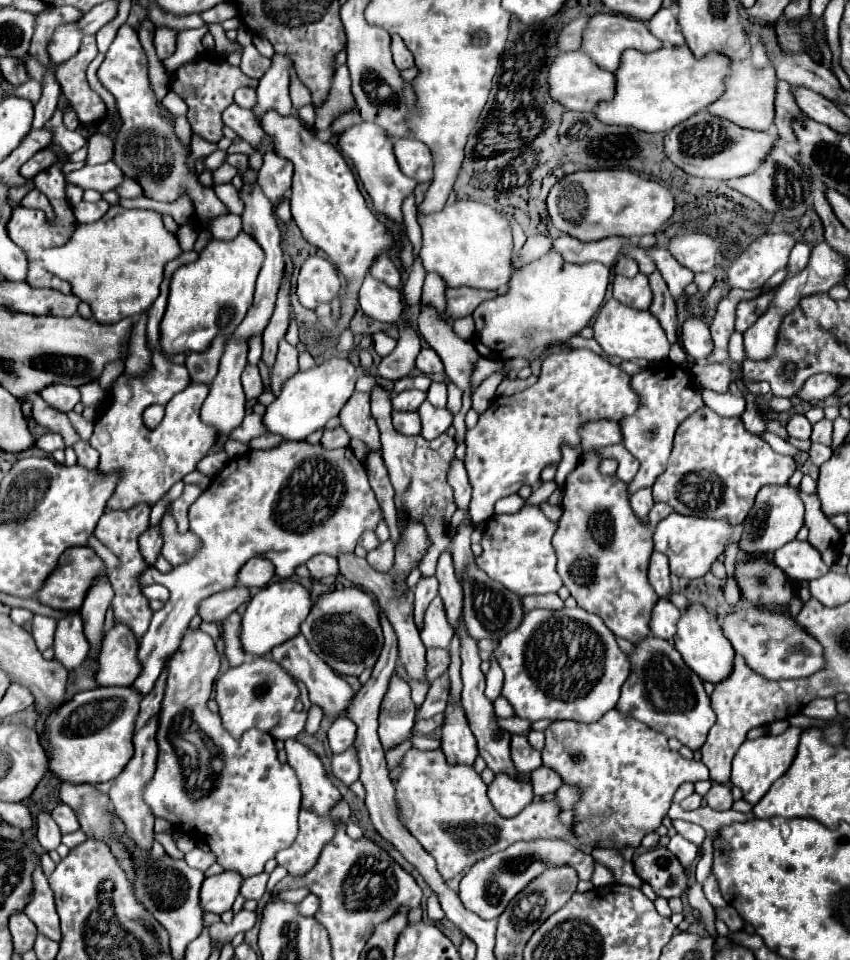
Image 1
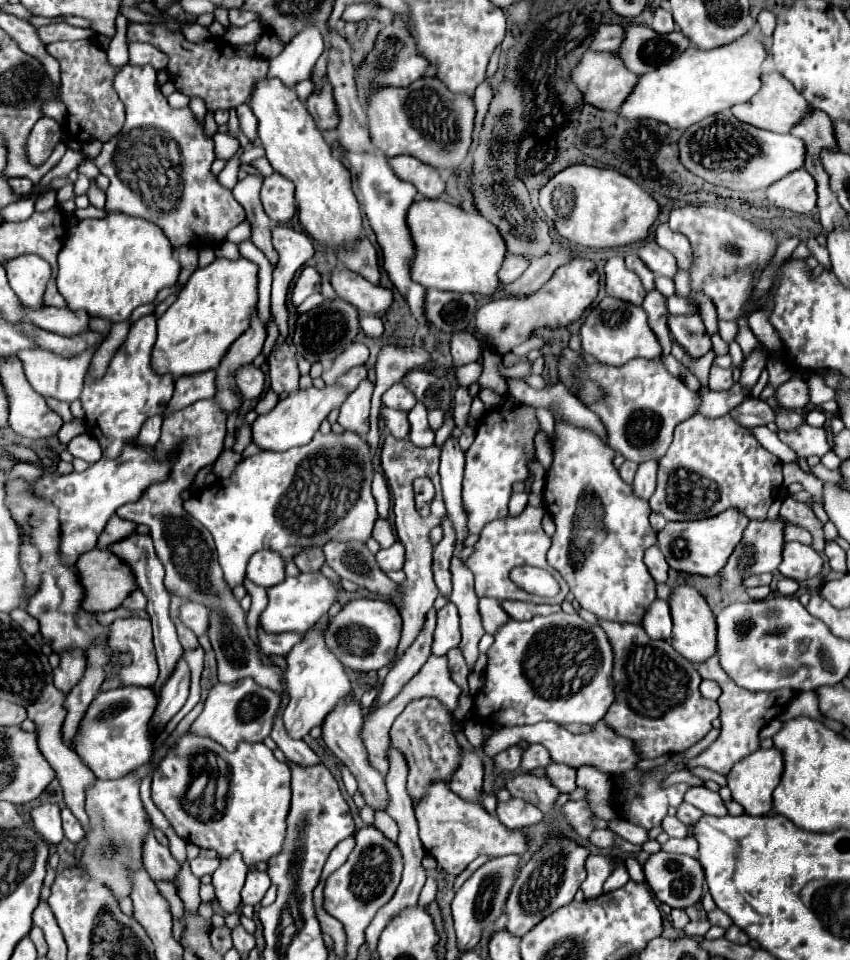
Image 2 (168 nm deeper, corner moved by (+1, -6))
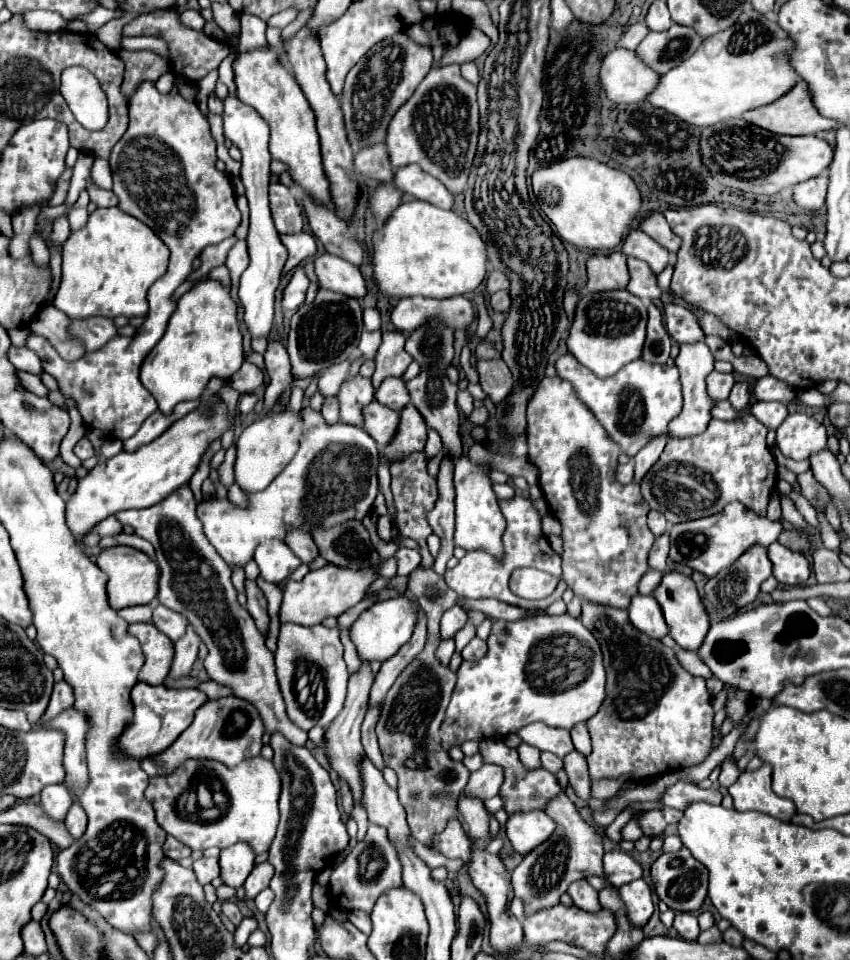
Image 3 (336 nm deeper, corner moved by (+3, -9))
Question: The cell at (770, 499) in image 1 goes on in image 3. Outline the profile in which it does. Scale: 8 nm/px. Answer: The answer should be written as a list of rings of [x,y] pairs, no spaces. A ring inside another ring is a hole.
[[[762,545],[750,547],[732,567],[722,569],[716,577],[708,579],[708,583],[704,587],[704,593],[706,593],[704,607],[706,607],[708,615],[710,615],[710,619],[714,619],[714,621],[726,619],[730,615],[736,615],[746,605],[750,605],[758,597],[762,581],[766,581],[770,575],[772,575],[772,563],[770,563],[770,559],[766,555],[766,549]]]

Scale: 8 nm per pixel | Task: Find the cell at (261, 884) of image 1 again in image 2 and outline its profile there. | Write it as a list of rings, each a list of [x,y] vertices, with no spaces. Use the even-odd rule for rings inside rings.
[[[250,870],[248,878],[246,878],[246,884],[242,888],[242,904],[250,904],[250,906],[260,904],[260,900],[264,898],[268,888],[270,888],[268,874],[258,872],[258,870]]]

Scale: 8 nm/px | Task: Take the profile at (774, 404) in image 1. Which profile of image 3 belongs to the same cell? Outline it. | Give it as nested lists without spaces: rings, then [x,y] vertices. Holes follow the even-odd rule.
[[[716,401],[714,407],[712,407],[712,417],[728,421],[728,419],[736,419],[736,417],[740,417],[740,413],[736,413],[736,411],[732,409],[730,401]]]

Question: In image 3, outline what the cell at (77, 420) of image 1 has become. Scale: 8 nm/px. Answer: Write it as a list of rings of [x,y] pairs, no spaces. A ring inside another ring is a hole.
[[[16,371],[16,373],[18,373],[20,383],[22,383],[28,391],[32,391],[32,393],[36,393],[36,395],[40,395],[40,397],[46,397],[46,395],[48,395],[48,389],[46,389],[44,383],[40,381],[40,377],[36,377],[36,375],[32,375],[32,373],[26,373],[26,371]]]

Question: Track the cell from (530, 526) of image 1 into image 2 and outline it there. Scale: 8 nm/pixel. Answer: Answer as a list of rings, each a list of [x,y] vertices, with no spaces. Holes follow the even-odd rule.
[[[526,506],[520,516],[514,516],[514,518],[506,516],[506,518],[494,520],[484,526],[484,530],[480,532],[480,540],[474,546],[474,554],[466,560],[466,566],[474,574],[478,596],[490,596],[490,598],[498,598],[498,600],[524,600],[524,602],[534,602],[534,604],[542,604],[544,600],[546,600],[546,604],[562,604],[564,602],[564,598],[568,594],[568,584],[546,562],[546,552],[550,548],[550,536],[546,536],[542,530],[542,524],[540,524],[542,516],[544,516],[544,508]],[[516,566],[536,566],[536,568],[548,570],[558,580],[560,594],[556,594],[554,598],[542,598],[542,596],[528,594],[526,590],[518,588],[510,580],[510,570]]]

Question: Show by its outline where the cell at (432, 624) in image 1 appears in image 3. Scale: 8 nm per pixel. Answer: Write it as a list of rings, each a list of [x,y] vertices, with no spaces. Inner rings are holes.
[[[454,605],[450,607],[444,617],[442,617],[442,625],[440,625],[440,633],[442,633],[442,639],[448,639],[448,637],[454,637],[456,631],[460,631],[468,621],[468,613],[460,607],[460,605]]]

